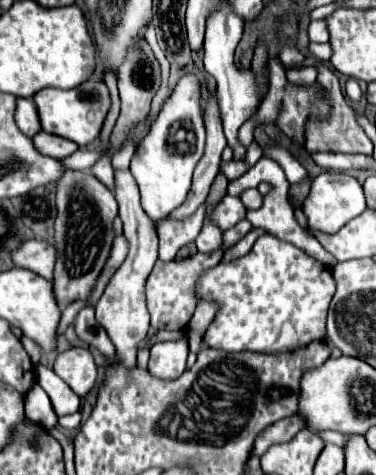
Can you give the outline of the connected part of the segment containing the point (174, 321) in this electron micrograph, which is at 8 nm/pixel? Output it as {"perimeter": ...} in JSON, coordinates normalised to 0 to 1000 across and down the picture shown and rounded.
{"perimeter":[[[644,461],[638,469],[628,469],[628,478],[601,484],[601,491],[596,491],[596,516],[590,516],[585,528],[559,535],[516,533],[511,545],[500,545],[500,554],[468,554],[468,549],[452,549],[452,554],[426,554],[420,549],[415,554],[404,579],[394,583],[394,596],[388,596],[388,638],[394,638],[394,655],[404,663],[399,688],[410,697],[431,697],[431,693],[484,697],[489,688],[500,688],[500,676],[511,672],[516,646],[527,638],[527,613],[521,613],[527,587],[553,566],[574,562],[585,554],[585,541],[593,541],[598,528],[617,520],[622,512],[638,507],[665,482],[670,482],[665,465]]]}

